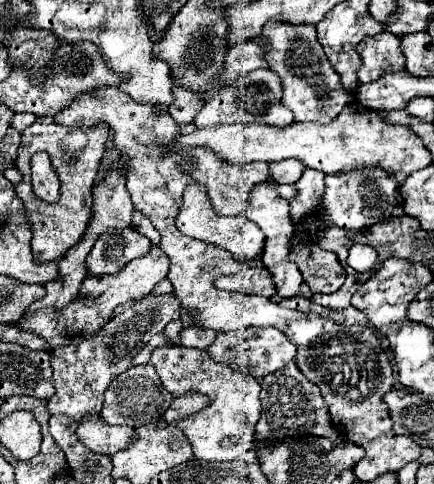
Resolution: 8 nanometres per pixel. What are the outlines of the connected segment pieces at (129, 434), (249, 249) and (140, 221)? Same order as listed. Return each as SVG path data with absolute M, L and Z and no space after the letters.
M86 415L76 435L96 455L112 457L116 451L122 451L132 443L136 429L128 425L108 425L100 415Z
M190 183L186 187L182 209L176 219L176 227L188 237L194 237L194 239L200 239L200 241L206 241L206 243L212 243L216 247L230 251L234 259L238 261L254 259L264 249L264 233L260 231L260 227L256 227L246 215L238 215L238 217L216 215L216 211L212 209L212 203L208 201L206 189L200 183Z
M134 211L132 225L134 225L136 231L140 231L142 235L146 235L146 237L152 241L152 245L158 245L158 243L160 243L160 235L158 235L158 231L150 225L150 219L148 219L148 217L140 215L140 211Z

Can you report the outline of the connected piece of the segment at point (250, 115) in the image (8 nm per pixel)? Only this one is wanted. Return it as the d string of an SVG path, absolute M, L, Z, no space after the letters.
M260 69L260 71L252 71L244 75L232 87L226 87L224 91L216 93L196 115L194 125L196 129L204 129L218 123L264 123L264 125L274 125L274 127L292 125L294 115L282 105L280 77L276 77L276 73L270 69Z

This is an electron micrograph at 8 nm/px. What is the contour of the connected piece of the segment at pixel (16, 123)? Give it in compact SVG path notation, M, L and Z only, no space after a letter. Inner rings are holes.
M16 113L14 117L12 117L12 121L10 121L10 127L14 127L16 131L24 131L26 127L30 127L32 123L36 121L36 115L32 115L32 113Z

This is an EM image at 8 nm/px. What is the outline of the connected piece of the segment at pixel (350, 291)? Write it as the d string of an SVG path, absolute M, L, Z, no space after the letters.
M348 271L346 273L345 282L338 291L328 295L313 294L310 298L311 301L331 310L340 310L348 307L351 304L352 296L364 283L360 283L358 287L350 287L350 285L346 287L346 283L348 283Z

